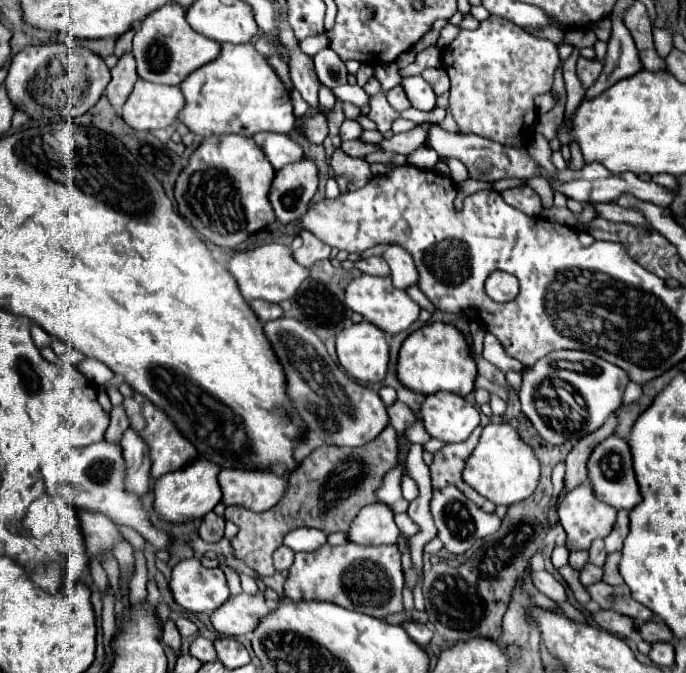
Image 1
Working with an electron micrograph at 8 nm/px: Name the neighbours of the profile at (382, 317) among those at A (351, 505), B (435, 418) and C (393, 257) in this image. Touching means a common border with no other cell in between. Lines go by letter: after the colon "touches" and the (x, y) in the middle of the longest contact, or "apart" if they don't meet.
A: apart
B: apart
C: touches (395, 285)

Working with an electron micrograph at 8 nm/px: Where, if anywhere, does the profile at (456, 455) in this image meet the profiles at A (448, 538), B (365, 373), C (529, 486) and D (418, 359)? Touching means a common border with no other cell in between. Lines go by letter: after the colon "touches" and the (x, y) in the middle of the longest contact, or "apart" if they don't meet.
A: touches (465, 497)
B: apart
C: touches (465, 480)
D: apart

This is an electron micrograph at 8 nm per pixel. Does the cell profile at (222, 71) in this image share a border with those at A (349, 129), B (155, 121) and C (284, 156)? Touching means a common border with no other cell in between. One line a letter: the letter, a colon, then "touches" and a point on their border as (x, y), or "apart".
A: apart
B: touches (184, 101)
C: touches (270, 131)

